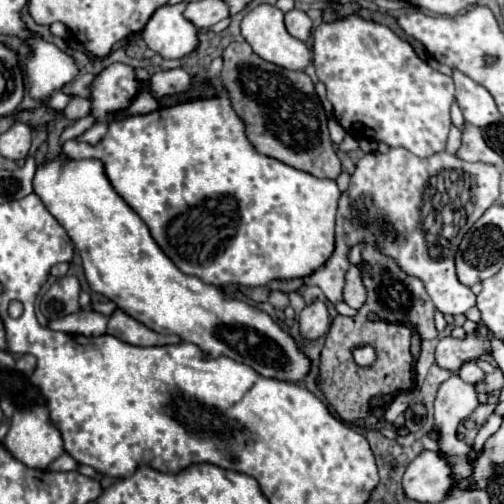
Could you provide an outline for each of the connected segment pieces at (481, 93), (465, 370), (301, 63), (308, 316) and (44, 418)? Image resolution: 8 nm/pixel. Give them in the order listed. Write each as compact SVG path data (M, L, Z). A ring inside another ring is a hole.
M454 71L452 79L456 83L456 103L462 109L466 123L486 127L500 119L500 111L496 109L492 95L480 83L472 81L460 71Z
M468 362L460 369L460 378L470 384L475 384L484 377L484 372L473 362Z
M258 5L256 9L244 13L240 21L240 35L246 39L246 43L252 47L256 55L260 55L264 61L270 61L274 65L280 65L284 69L302 71L312 61L312 51L306 47L306 43L296 41L284 27L284 13L276 5Z
M316 301L308 307L304 307L298 323L300 323L300 335L308 341L316 341L318 337L326 335L330 321L328 321L328 311L326 311L324 303Z
M34 405L30 409L14 413L12 423L10 423L10 431L8 431L6 439L4 439L4 447L16 459L20 459L24 465L34 467L34 469L46 469L54 459L58 459L64 453L60 431L54 425L54 421L50 419L50 413L48 413L48 409L44 405Z

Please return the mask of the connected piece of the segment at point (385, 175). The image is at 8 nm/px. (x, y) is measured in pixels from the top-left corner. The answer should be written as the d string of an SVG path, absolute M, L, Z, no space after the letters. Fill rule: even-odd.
M396 147L388 153L368 153L364 155L356 171L350 179L350 187L340 197L338 215L336 215L336 251L326 261L324 267L320 267L316 273L304 279L306 285L318 285L328 301L338 303L342 301L342 287L344 287L344 273L348 269L346 253L352 245L360 241L372 241L380 245L380 251L390 255L408 275L418 277L424 285L428 295L432 297L436 309L442 315L464 315L470 307L476 305L476 295L458 281L456 267L454 267L454 255L456 249L464 237L464 233L482 217L482 213L496 203L498 197L498 183L500 173L496 165L472 165L468 161L460 161L452 153L436 153L432 157L420 159L408 149Z

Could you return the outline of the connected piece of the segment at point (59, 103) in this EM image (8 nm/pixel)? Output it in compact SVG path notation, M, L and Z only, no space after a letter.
M58 91L58 93L54 93L54 95L52 95L52 99L48 101L48 107L56 109L56 111L62 111L62 109L70 103L70 99L72 99L72 95Z

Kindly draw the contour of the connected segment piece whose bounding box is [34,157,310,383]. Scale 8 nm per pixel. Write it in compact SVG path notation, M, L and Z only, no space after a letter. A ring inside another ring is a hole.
M54 157L52 161L38 165L34 175L34 193L42 199L46 209L56 217L56 221L66 229L68 237L72 239L76 251L80 253L84 275L92 291L108 297L118 305L118 309L122 309L136 321L144 323L152 331L176 333L182 341L196 343L200 349L204 349L208 357L226 355L234 361L254 367L264 377L302 383L304 375L310 369L310 361L298 351L296 341L260 309L250 307L244 301L230 299L218 287L206 285L198 277L186 275L180 269L176 269L176 265L172 265L172 261L168 261L168 257L156 245L142 219L114 191L104 173L104 163L100 159L76 161Z

